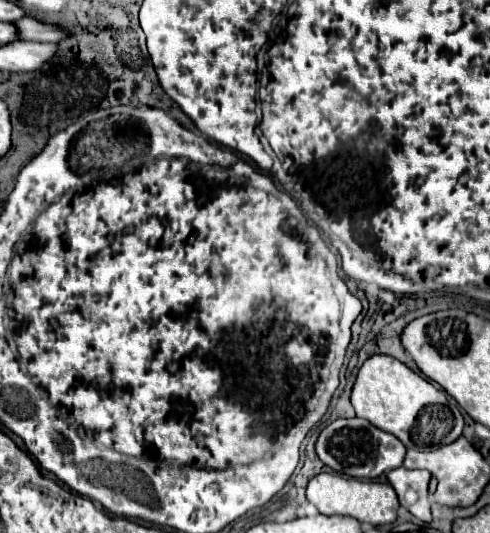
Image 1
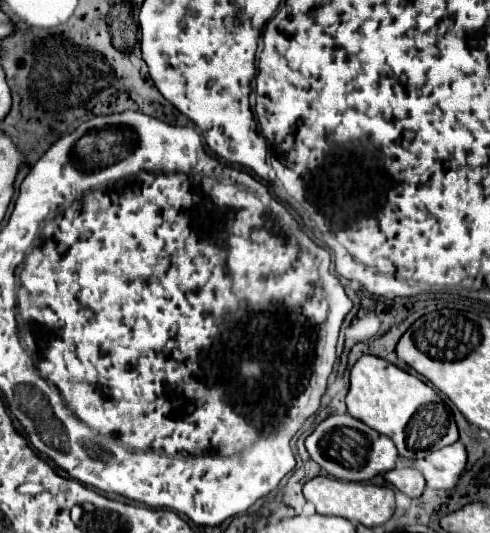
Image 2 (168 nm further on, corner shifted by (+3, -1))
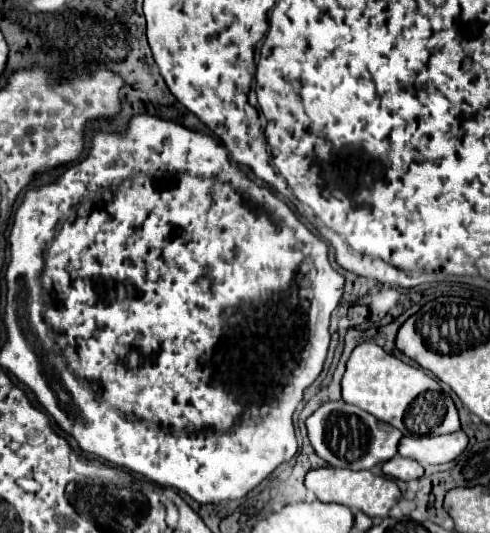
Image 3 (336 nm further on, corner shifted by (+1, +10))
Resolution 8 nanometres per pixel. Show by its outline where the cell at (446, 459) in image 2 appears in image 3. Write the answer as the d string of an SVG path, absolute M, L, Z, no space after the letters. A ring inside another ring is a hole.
M463 431L439 435L439 437L403 437L399 441L399 453L415 459L421 465L449 463L467 447L467 435Z

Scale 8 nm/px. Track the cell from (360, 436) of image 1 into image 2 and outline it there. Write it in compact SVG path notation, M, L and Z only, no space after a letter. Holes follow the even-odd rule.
M331 414L323 422L317 424L313 434L307 436L305 448L309 456L333 478L345 480L345 482L365 482L371 480L377 474L385 474L395 468L397 464L397 448L395 444L363 424L361 420L349 416L349 414Z

